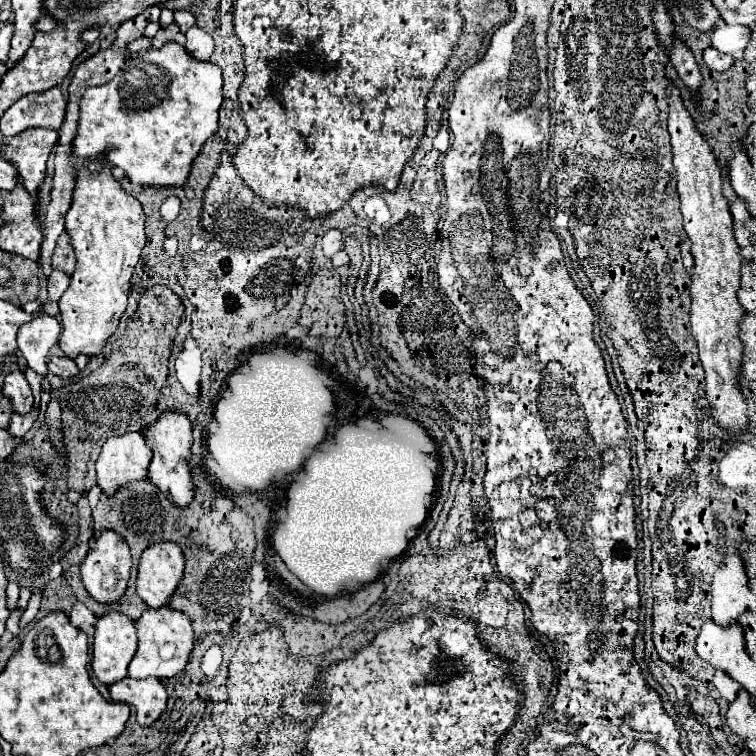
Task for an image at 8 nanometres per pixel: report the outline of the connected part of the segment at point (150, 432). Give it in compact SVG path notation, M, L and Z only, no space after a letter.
M164 412L162 418L144 430L146 444L154 452L148 480L158 486L158 490L178 508L186 508L194 500L194 484L190 472L190 458L192 458L192 424L188 416L180 412Z

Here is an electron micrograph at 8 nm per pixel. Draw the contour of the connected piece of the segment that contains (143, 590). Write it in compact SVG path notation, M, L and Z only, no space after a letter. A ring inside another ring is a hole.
M158 542L144 550L138 564L136 590L148 608L162 608L174 596L184 576L182 550L172 542Z

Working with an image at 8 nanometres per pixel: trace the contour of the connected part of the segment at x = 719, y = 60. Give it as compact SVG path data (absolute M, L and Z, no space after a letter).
M710 46L710 48L704 50L704 62L706 62L706 66L710 70L724 72L724 70L728 70L734 64L734 58L730 54L722 54L722 52L718 52L716 48Z

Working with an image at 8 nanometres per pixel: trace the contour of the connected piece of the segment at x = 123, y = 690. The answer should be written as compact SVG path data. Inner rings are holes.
M124 678L112 684L108 690L114 702L124 702L136 708L138 714L136 720L142 726L154 724L166 710L168 694L158 678L146 678L146 680Z

